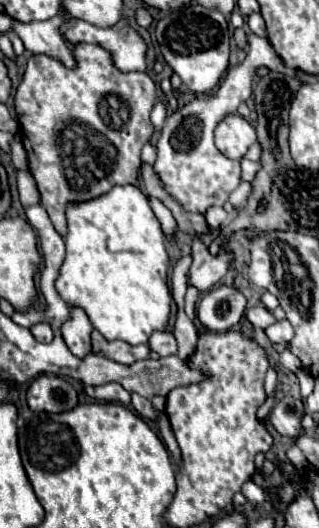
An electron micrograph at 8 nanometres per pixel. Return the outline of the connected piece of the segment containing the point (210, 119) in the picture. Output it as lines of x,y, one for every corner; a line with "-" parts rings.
249,35
249,51
247,59
239,63
237,67
229,69
225,79
219,85
219,91
209,99
193,99
185,107
181,107
177,113
169,115
165,119
163,133
157,141
157,161
155,171
159,173
165,189
173,195
173,199
185,209
193,213
205,213
211,205
223,205
229,199
229,193
241,183
241,167
239,161
227,159
213,143
213,131
217,123
229,115
235,113
239,103
247,101
251,97
253,77
255,69
259,65
265,65
270,70
293,77
295,70
284,66
279,57
275,55
273,47
267,39

